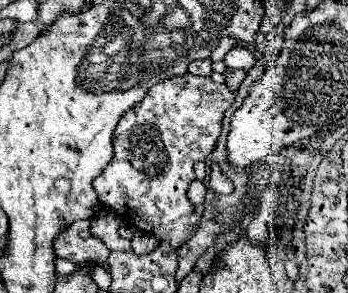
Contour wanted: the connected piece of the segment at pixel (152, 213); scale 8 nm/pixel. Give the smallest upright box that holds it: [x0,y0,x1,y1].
[93,73,235,247]

